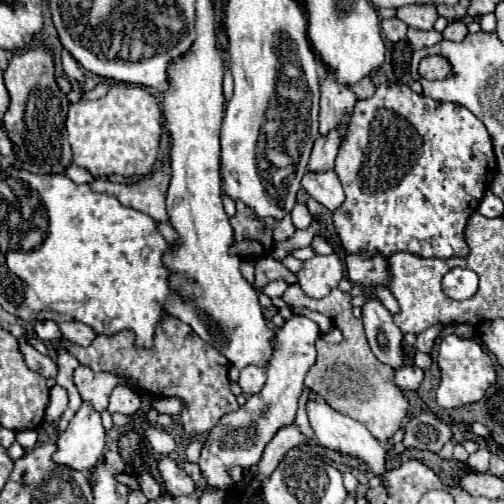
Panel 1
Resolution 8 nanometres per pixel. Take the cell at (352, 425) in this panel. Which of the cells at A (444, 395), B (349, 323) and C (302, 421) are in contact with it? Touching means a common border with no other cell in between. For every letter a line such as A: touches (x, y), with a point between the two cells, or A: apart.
A: apart
B: touches (351, 418)
C: touches (309, 419)

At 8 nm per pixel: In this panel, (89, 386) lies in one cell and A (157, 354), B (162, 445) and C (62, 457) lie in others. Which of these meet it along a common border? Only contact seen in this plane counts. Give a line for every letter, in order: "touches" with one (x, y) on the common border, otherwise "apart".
A: touches (112, 373)
B: apart
C: touches (91, 407)

